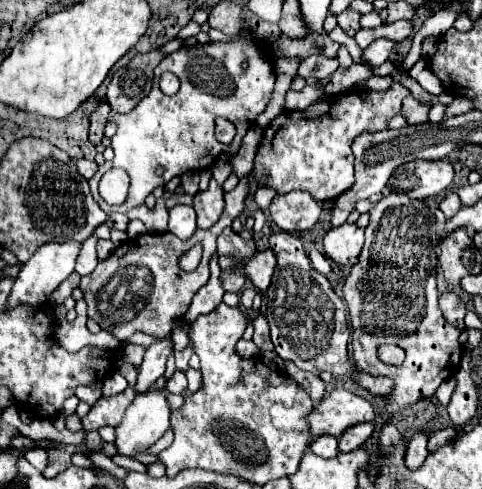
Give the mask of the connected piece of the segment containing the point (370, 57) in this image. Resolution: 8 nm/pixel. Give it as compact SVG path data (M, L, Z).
M380 38L380 40L374 40L364 52L362 52L362 62L364 64L370 64L370 66L380 66L388 60L390 56L390 50L394 48L394 44L386 38Z

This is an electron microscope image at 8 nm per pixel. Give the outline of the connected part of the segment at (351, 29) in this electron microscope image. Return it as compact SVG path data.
M344 10L342 14L338 14L338 26L348 36L354 36L360 30L360 14L354 12L354 10Z

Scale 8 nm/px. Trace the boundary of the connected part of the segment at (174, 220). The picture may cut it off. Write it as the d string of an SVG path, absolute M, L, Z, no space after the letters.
M176 204L170 210L170 220L168 220L168 230L176 234L180 240L188 240L196 232L196 212L192 206Z

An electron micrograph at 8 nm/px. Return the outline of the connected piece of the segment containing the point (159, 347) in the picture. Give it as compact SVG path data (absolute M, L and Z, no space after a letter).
M162 338L160 342L152 344L148 350L146 350L146 358L140 366L140 374L138 374L138 380L136 380L136 386L134 386L134 392L136 394L144 394L150 390L150 386L160 378L164 376L164 370L166 370L166 358L170 354L170 348L172 348L172 340L170 338Z

